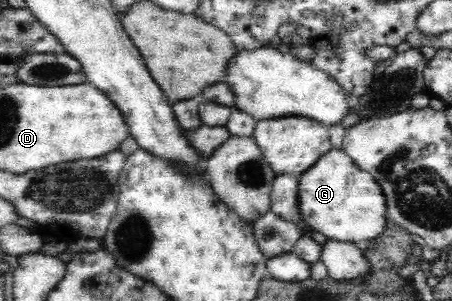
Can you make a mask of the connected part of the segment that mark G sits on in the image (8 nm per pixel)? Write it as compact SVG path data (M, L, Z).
M331 149L299 177L298 194L304 221L328 240L364 246L367 241L379 237L389 223L383 188L342 149Z

